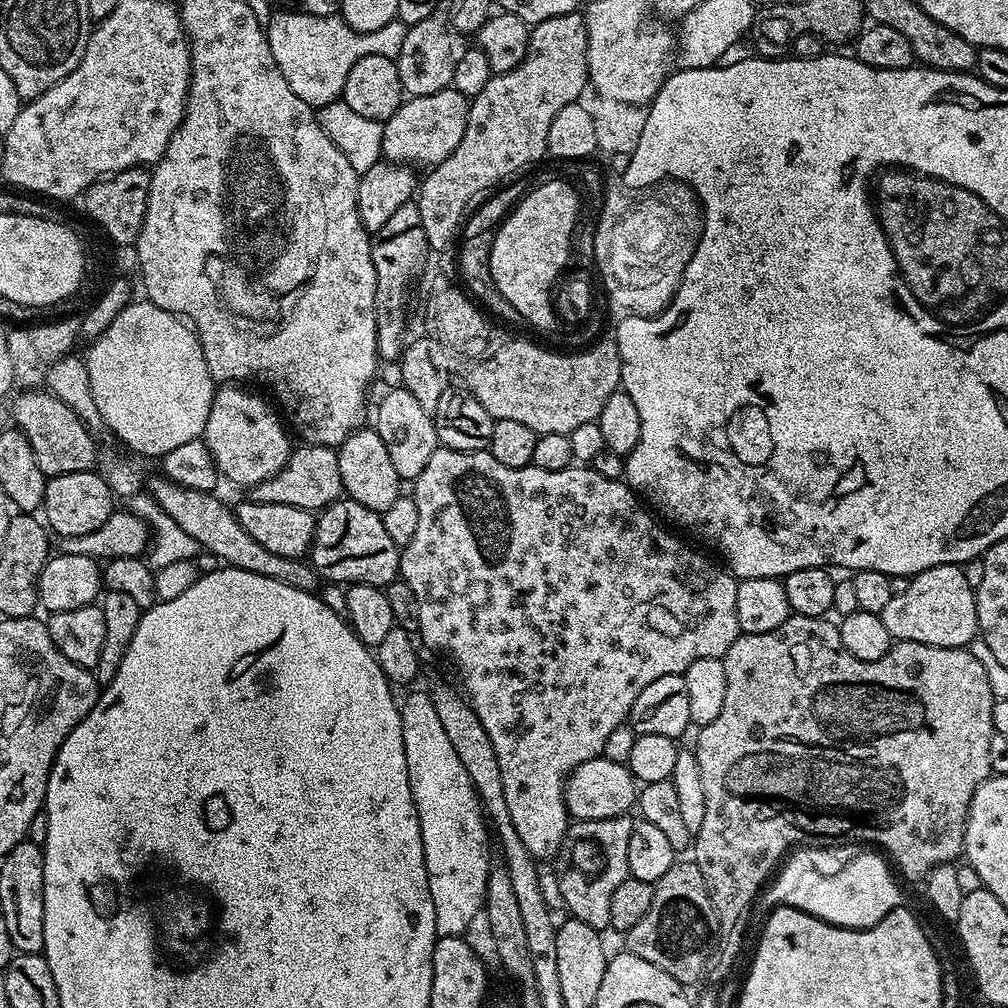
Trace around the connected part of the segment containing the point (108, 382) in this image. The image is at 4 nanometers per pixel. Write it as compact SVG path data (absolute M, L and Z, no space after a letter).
M150 302L143 303L127 304L122 314L106 326L102 335L87 345L86 363L90 390L94 394L98 414L102 414L104 419L104 428L112 431L128 447L125 449L131 450L137 457L163 458L177 446L203 437L206 418L210 418L214 381L195 331L173 312L162 310Z

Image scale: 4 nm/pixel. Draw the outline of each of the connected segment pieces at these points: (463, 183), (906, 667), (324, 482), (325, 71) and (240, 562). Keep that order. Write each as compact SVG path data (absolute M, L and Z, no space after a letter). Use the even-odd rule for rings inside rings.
M579 11L558 14L558 18L546 18L546 22L535 25L529 31L528 49L522 62L518 62L514 70L495 73L492 80L486 82L482 94L471 97L466 130L462 130L462 142L454 146L454 150L441 164L435 165L429 171L432 173L425 180L423 177L419 181L414 202L418 206L418 214L422 214L422 230L426 230L426 242L433 253L444 252L451 244L453 247L457 243L466 213L473 207L474 202L479 201L485 193L495 189L501 182L515 177L512 175L522 171L527 164L536 164L545 158L548 151L547 135L555 115L564 106L576 102L582 88L589 83L588 35L586 22Z
M793 614L786 618L786 622L782 622L782 626L778 626L778 630L766 630L766 634L741 634L736 637L736 640L730 646L730 650L726 650L726 654L722 659L726 670L726 698L722 701L722 714L718 714L718 718L714 718L714 722L701 727L698 734L698 744L694 749L698 758L698 770L702 773L702 791L706 794L706 818L702 818L702 830L698 830L694 834L694 853L696 852L694 863L702 870L702 878L706 878L710 902L714 906L716 917L718 918L718 926L720 927L718 947L713 951L711 958L708 959L708 965L704 971L705 977L712 982L719 982L718 980L727 978L728 971L731 970L732 963L735 962L736 955L740 952L740 943L744 940L743 916L747 917L752 912L754 901L761 895L762 889L765 887L766 881L764 882L764 879L769 875L768 880L777 871L778 865L785 859L786 853L793 846L800 846L805 842L810 842L806 840L869 840L872 843L869 845L879 846L887 853L898 872L898 867L900 867L901 873L899 872L899 875L901 877L904 875L906 879L917 880L917 882L923 881L930 874L930 870L934 870L939 864L953 863L957 859L955 856L959 857L964 851L964 831L966 830L970 802L974 798L974 790L978 790L978 786L982 786L982 782L993 775L993 770L990 766L990 738L994 735L992 719L994 718L994 706L997 701L990 690L990 678L986 678L986 670L982 666L982 662L978 662L978 658L974 658L974 654L968 648L939 648L938 646L926 646L922 642L897 640L893 643L890 651L882 654L882 658L878 658L874 662L866 662L862 658L854 658L854 654L850 654L850 650L846 650L846 646L842 646L839 627L835 623L831 624L828 618L824 616L798 616Z
M310 444L293 451L291 458L270 478L252 485L251 499L263 504L298 506L309 510L323 510L334 500L341 499L344 492L341 471L338 466L337 449Z
M291 11L276 12L266 20L270 54L274 54L278 70L290 82L290 90L316 110L343 97L346 74L350 74L358 58L378 54L396 60L406 39L407 27L398 19L382 26L382 30L356 32L336 14L311 16L309 12Z
M165 476L149 479L148 492L161 506L162 510L174 518L176 524L186 531L190 537L198 541L207 552L222 558L223 563L235 568L250 570L251 573L262 574L266 578L274 578L278 582L286 582L298 590L316 592L322 584L311 563L303 559L282 558L272 554L250 536L238 522L235 511L220 500L215 493L190 490L189 487L180 487Z

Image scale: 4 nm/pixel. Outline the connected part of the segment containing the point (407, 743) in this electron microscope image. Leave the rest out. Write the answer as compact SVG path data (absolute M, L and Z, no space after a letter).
M412 692L398 704L402 722L402 746L406 750L406 770L410 778L410 794L418 810L418 826L422 830L422 850L424 865L428 871L428 889L434 902L434 922L437 937L459 936L467 933L472 919L481 915L484 897L488 895L488 874L494 867L492 852L488 849L490 824L481 807L476 788L471 782L470 774L462 761L450 746L446 730L442 728L441 719L434 710L434 702L429 693Z

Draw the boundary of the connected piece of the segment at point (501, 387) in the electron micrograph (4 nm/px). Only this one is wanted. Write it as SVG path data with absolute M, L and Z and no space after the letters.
M612 338L577 356L551 352L528 340L508 340L498 348L473 363L476 365L467 384L472 396L486 406L493 421L522 422L522 426L530 426L538 434L553 432L566 436L600 417L606 398L621 387L620 355Z

